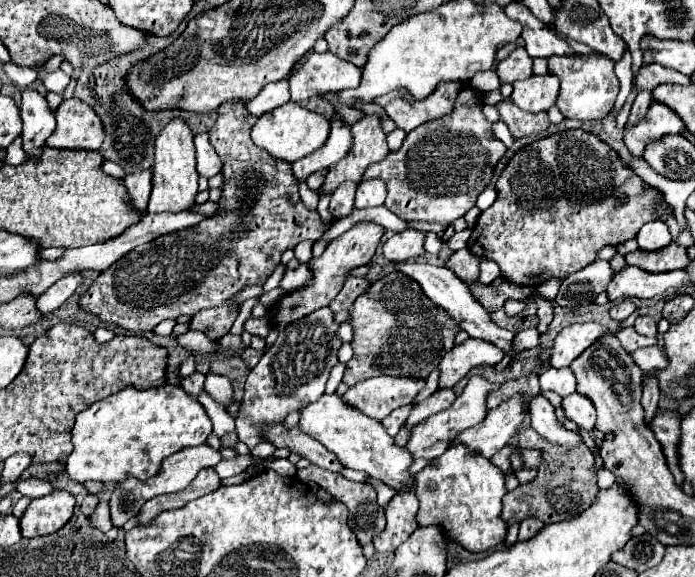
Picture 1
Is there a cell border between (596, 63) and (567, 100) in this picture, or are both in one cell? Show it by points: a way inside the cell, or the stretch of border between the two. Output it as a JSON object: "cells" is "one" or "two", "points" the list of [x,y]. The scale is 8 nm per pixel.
{"cells":"one","points":[[582,81]]}

